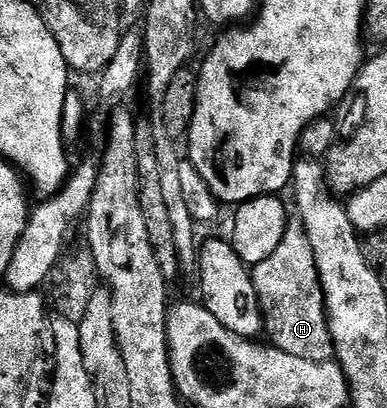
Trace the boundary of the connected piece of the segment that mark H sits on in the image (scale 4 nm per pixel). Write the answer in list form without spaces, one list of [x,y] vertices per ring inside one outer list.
[[[299,221],[289,222],[286,233],[282,233],[282,242],[278,244],[278,249],[274,249],[274,253],[270,253],[270,257],[266,257],[266,261],[255,264],[251,268],[252,284],[258,293],[258,301],[260,302],[260,313],[262,316],[262,331],[266,336],[267,342],[273,347],[282,349],[282,353],[290,353],[294,357],[306,357],[307,359],[331,359],[335,356],[336,350],[332,344],[332,334],[330,333],[330,325],[328,324],[328,310],[324,304],[324,290],[322,289],[322,281],[318,273],[318,265],[314,261],[314,249],[310,249],[310,237],[306,233],[304,224]]]

